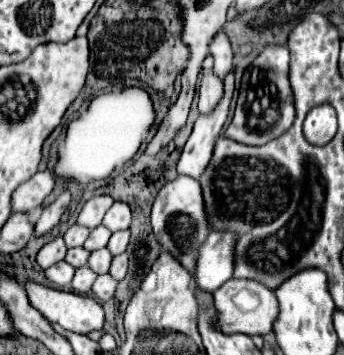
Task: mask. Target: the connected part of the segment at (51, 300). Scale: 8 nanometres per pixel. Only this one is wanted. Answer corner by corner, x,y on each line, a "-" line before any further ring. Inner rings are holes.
28,283
26,291
30,303
50,323
58,323
66,331
86,335
94,329
100,331
104,325
102,305
88,295
78,295
72,291
56,291
36,283

